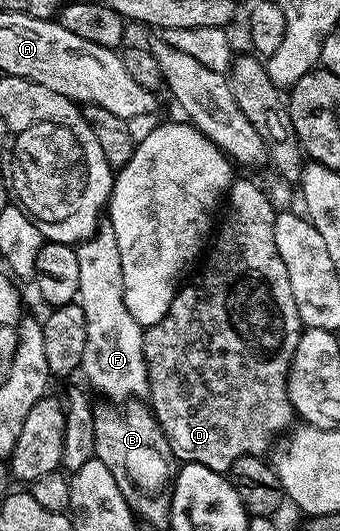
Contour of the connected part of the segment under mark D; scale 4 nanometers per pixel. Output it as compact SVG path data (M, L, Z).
M241 179L234 180L233 184L230 185L227 194L228 205L229 210L226 211L225 218L223 218L223 213L219 221L221 238L214 243L213 250L211 250L212 245L208 250L208 253L210 252L209 258L207 258L207 253L201 274L190 285L182 284L178 288L167 315L163 315L163 319L159 319L159 323L150 325L145 329L145 342L143 343L145 362L149 372L149 391L147 395L150 400L153 399L153 401L151 400L153 414L156 415L157 422L165 433L165 438L171 447L174 458L181 463L186 461L203 463L203 467L211 467L211 471L223 474L230 472L232 464L240 456L264 454L271 445L269 433L275 432L276 429L286 428L285 430L288 430L294 424L295 414L293 404L289 402L289 395L285 391L285 378L289 375L289 364L295 355L295 347L299 343L303 332L299 311L295 307L295 295L291 295L291 279L287 279L287 267L283 267L283 259L279 259L279 251L275 247L275 231L273 230L275 208L273 209L272 203L251 182L241 181Z

